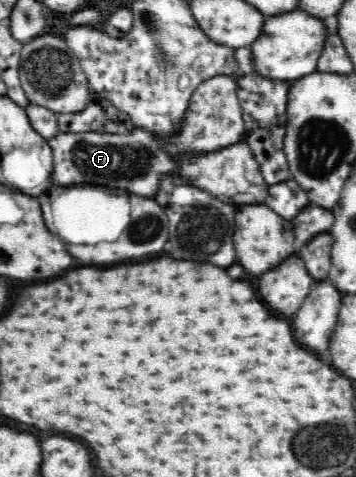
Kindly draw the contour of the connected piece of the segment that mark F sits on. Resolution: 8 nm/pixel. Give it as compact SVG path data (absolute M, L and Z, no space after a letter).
M218 75L200 83L192 93L179 132L166 138L141 128L135 128L128 134L61 132L48 140L54 157L52 181L57 186L93 183L93 186L119 188L155 200L162 183L161 177L165 173L179 173L179 168L173 160L175 155L213 153L230 147L247 136L242 104L236 91L236 81L227 75Z

